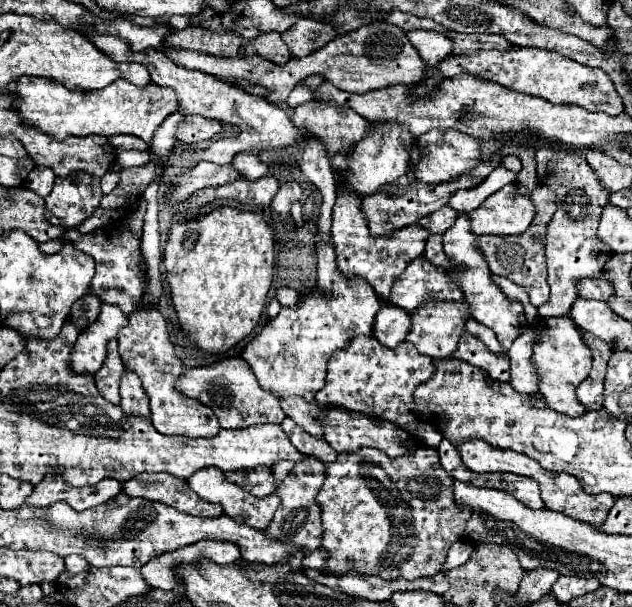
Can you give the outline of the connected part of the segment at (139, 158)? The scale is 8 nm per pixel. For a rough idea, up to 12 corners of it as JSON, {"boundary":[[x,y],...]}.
{"boundary":[[120,152],[118,168],[142,166],[150,162],[148,152]]}

